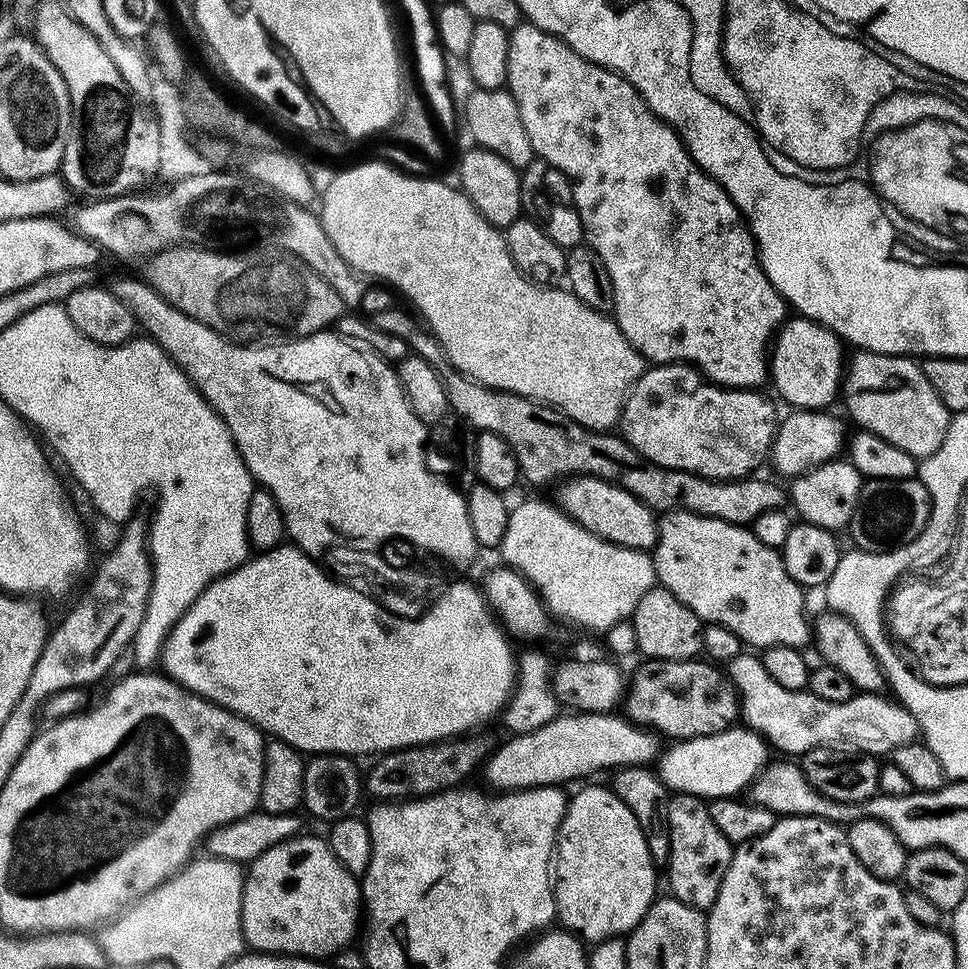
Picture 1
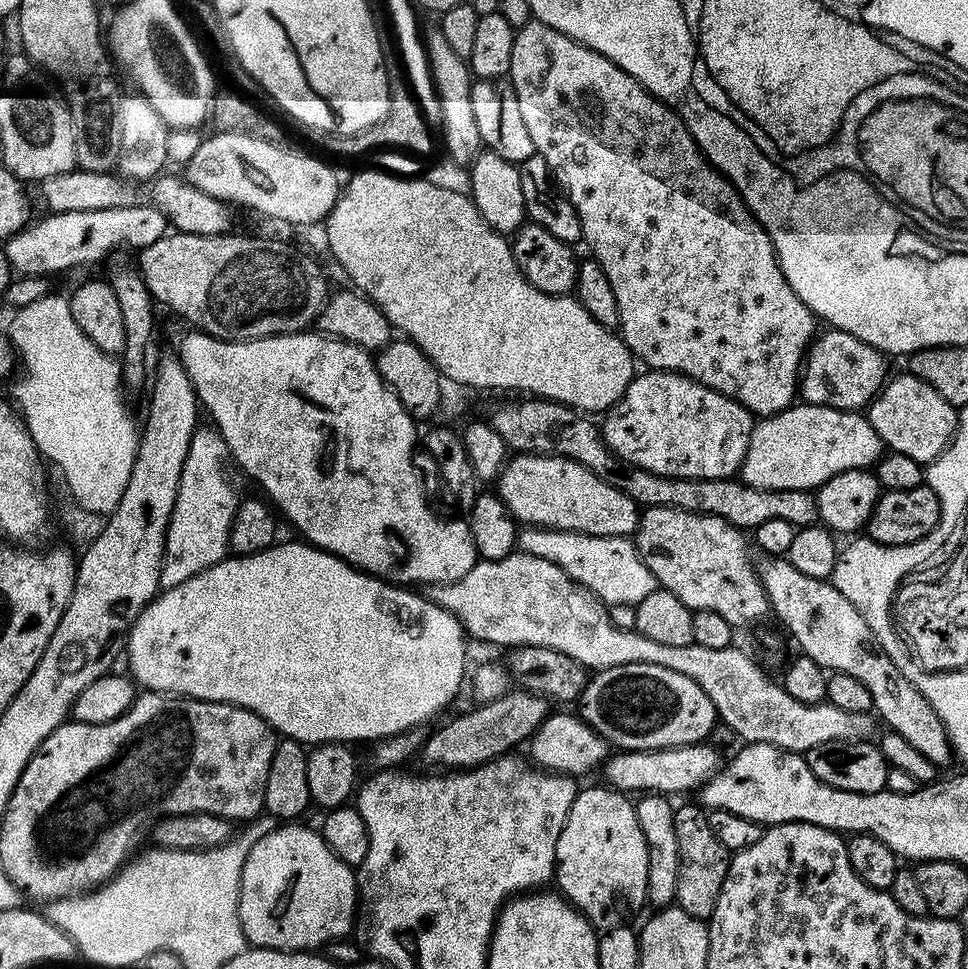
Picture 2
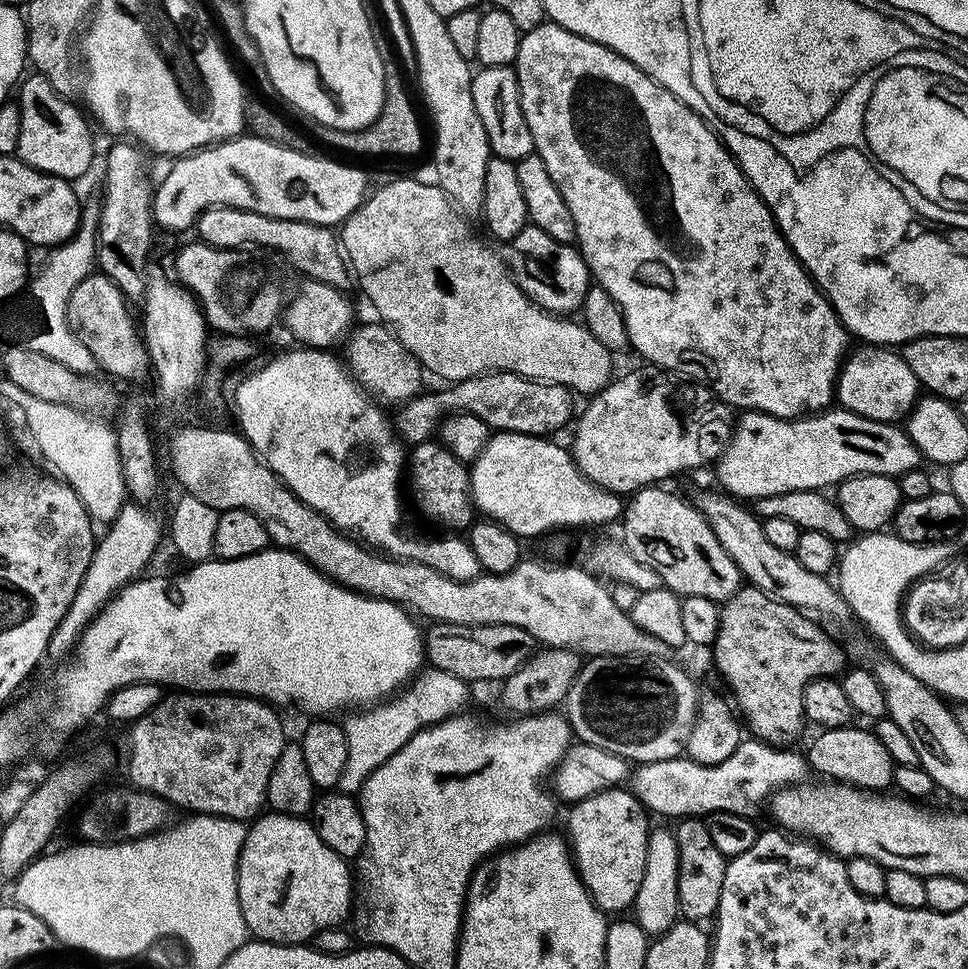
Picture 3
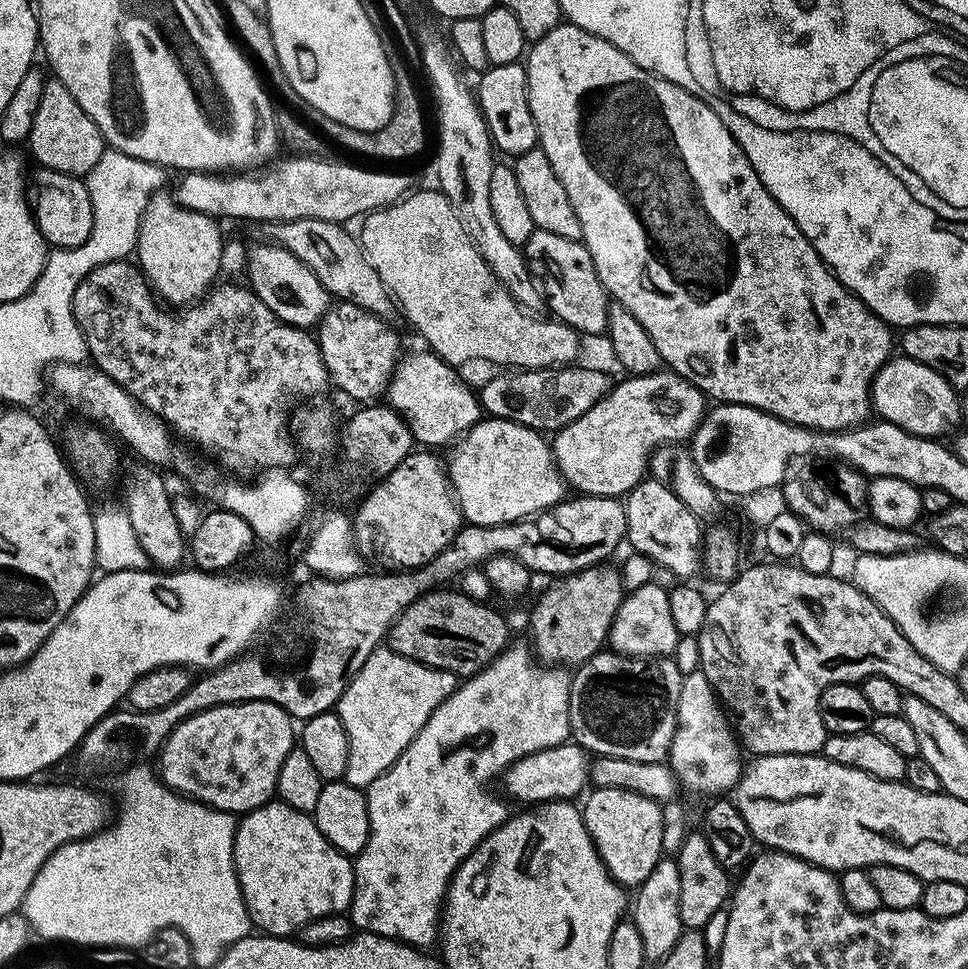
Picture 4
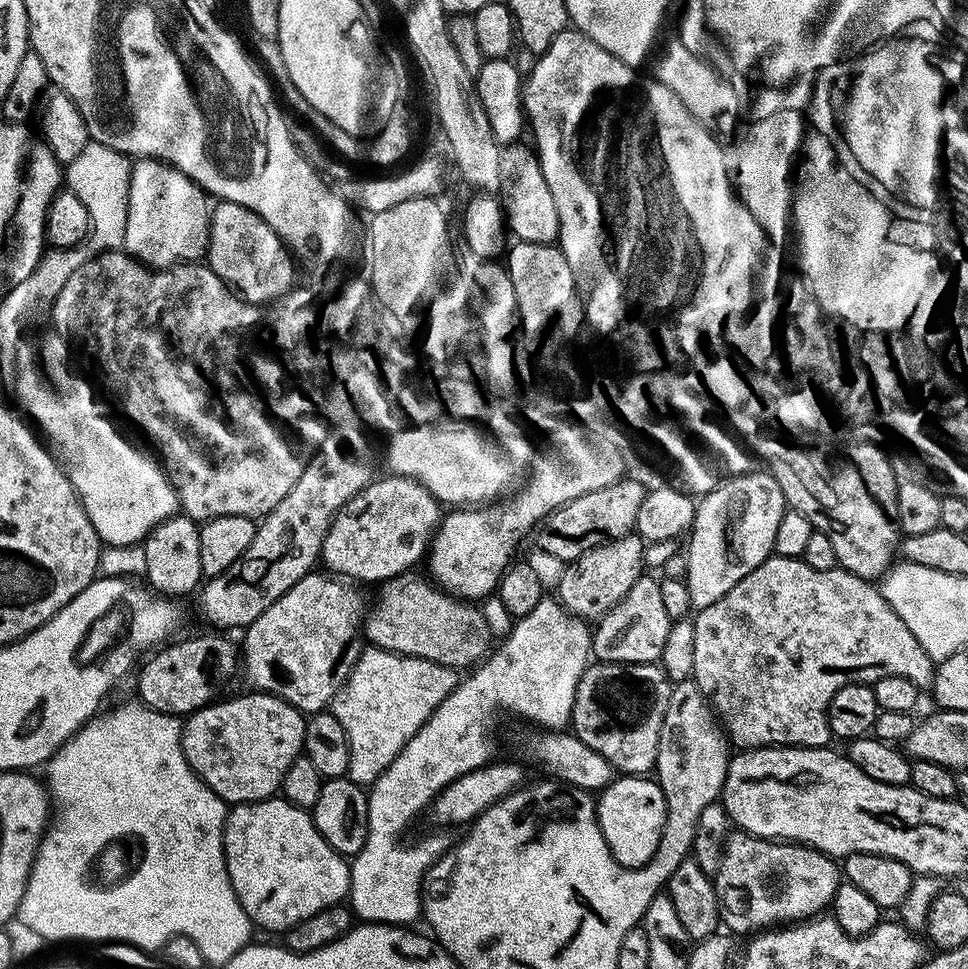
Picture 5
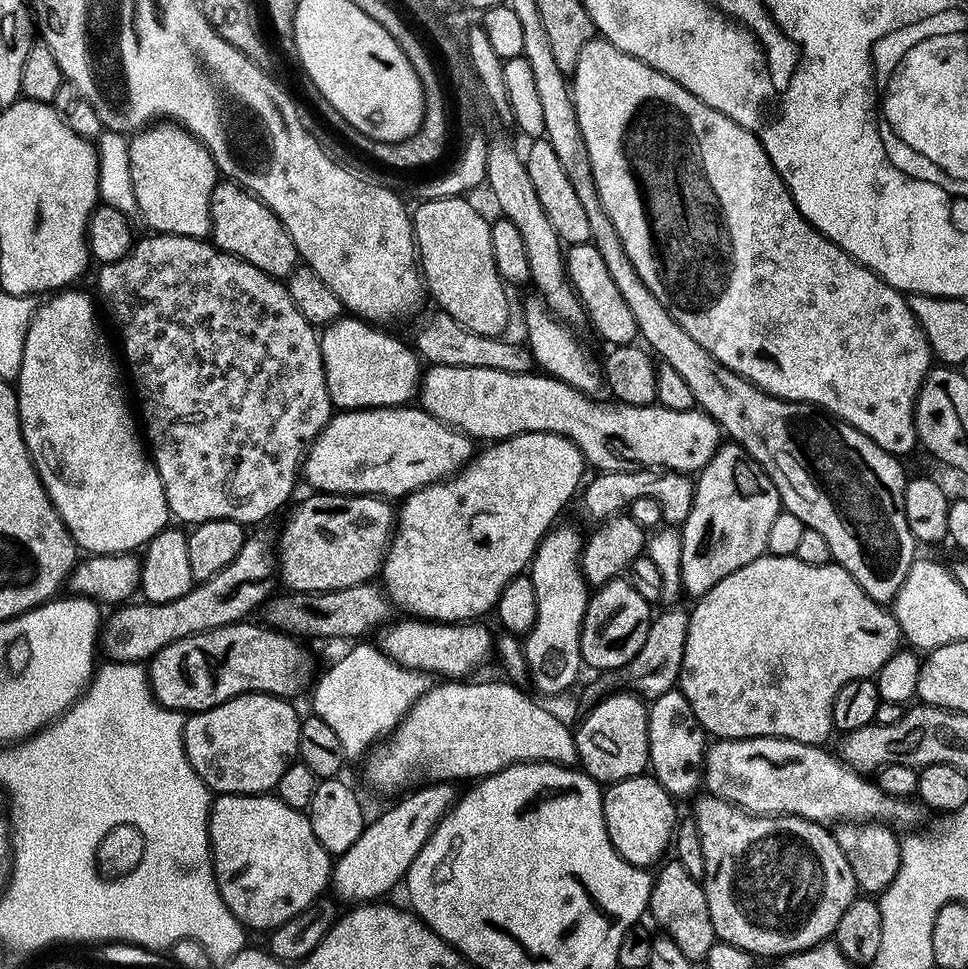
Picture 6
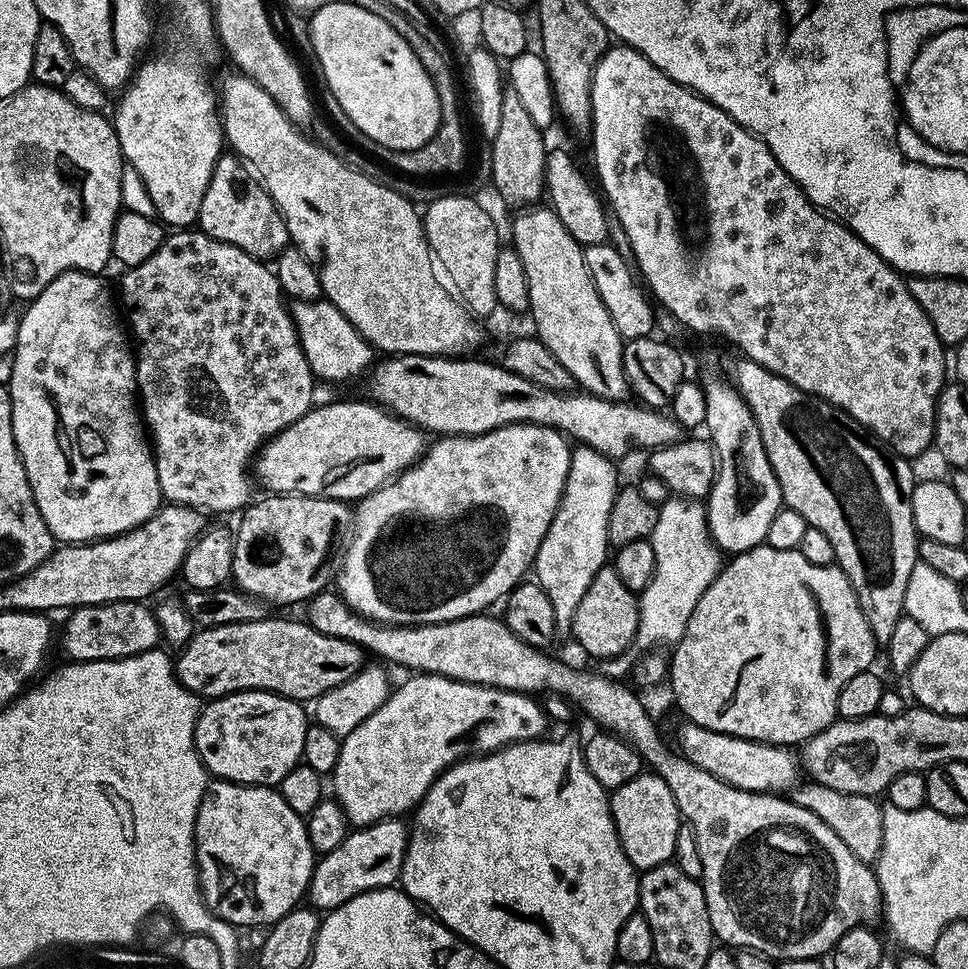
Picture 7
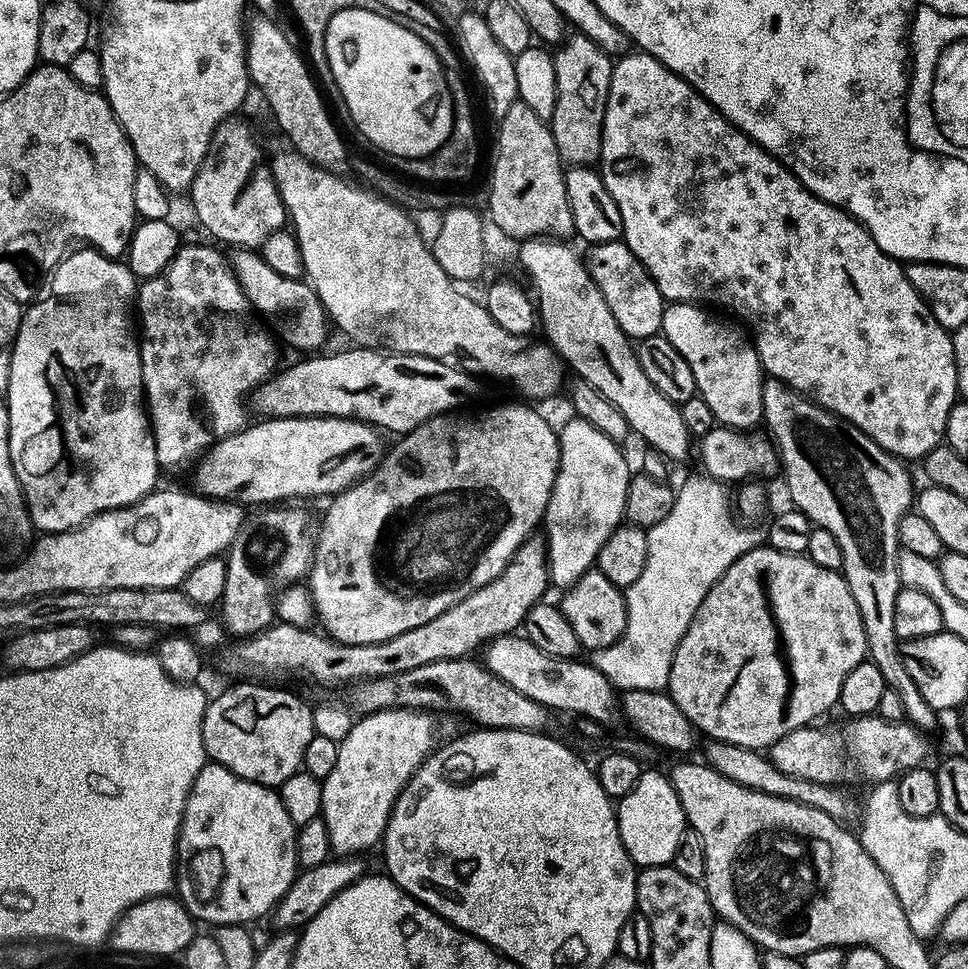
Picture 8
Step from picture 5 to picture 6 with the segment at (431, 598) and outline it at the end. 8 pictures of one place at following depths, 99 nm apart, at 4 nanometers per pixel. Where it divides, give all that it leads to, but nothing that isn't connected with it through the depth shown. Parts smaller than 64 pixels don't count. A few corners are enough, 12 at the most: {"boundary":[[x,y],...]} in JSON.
{"boundary":[[379,583],[264,601],[289,636],[375,633],[394,612]]}

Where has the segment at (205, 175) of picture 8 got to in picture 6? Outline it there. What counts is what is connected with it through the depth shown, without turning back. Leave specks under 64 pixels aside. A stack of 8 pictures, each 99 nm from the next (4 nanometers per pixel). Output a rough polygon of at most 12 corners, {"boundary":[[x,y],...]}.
{"boundary":[[243,184],[210,198],[211,243],[286,278],[298,253],[282,222]]}

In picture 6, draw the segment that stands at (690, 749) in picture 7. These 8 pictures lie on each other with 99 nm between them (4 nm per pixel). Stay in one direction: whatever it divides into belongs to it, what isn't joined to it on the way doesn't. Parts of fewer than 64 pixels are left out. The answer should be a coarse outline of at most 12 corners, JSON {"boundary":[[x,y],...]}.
{"boundary":[[717,739],[702,784],[754,816],[915,822],[826,749]]}

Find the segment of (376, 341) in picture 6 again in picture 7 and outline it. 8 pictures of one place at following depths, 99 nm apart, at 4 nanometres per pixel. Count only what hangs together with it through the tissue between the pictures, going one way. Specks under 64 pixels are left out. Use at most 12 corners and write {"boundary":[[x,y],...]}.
{"boundary":[[326,298],[291,305],[313,377],[352,380],[374,349]]}

